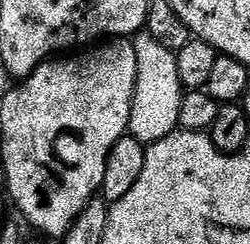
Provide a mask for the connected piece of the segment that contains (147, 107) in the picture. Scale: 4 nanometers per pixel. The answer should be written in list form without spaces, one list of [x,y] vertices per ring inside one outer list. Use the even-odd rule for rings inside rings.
[[[145,32],[139,33],[133,43],[136,48],[136,88],[128,134],[144,144],[159,142],[178,129],[180,100],[184,91],[180,74],[176,72],[176,53],[156,44],[156,40],[152,40],[152,36]]]

